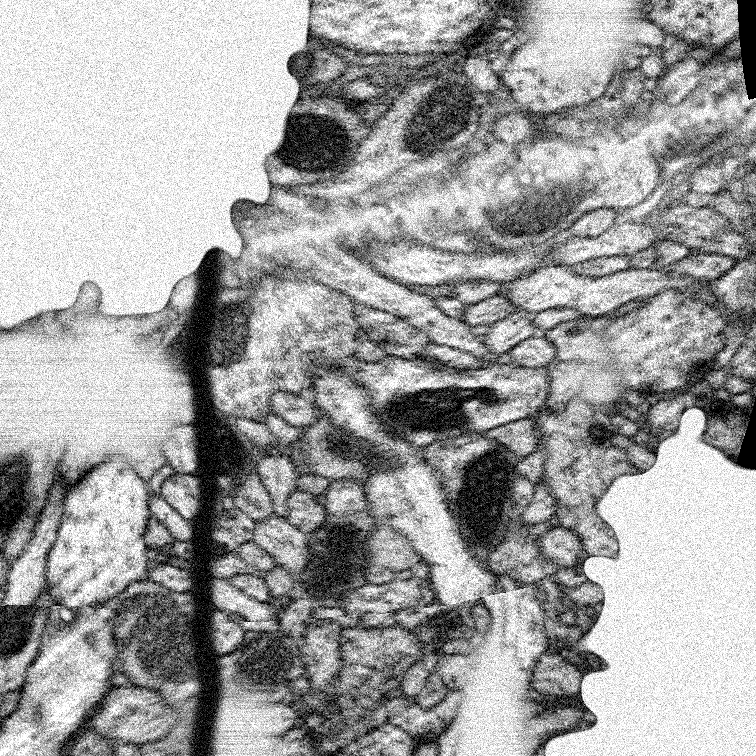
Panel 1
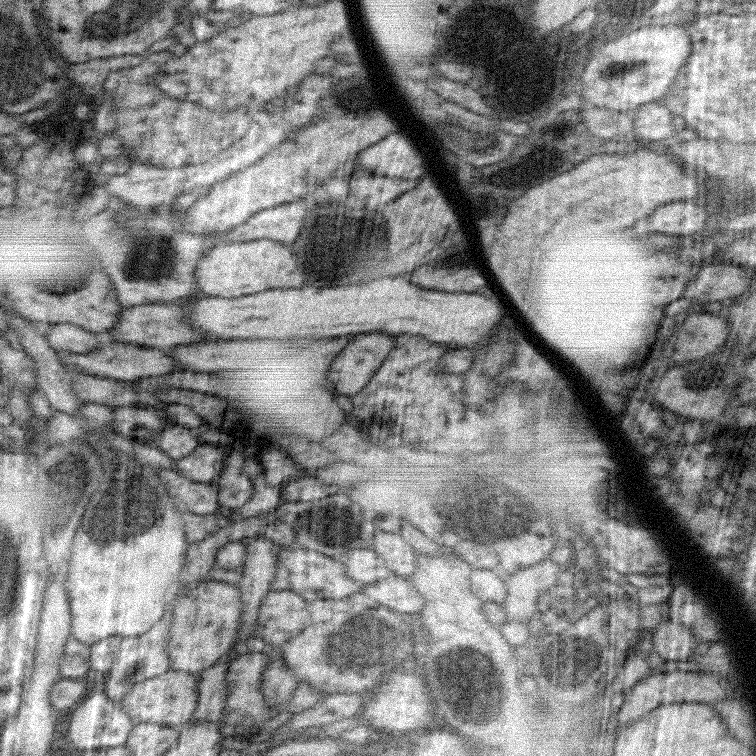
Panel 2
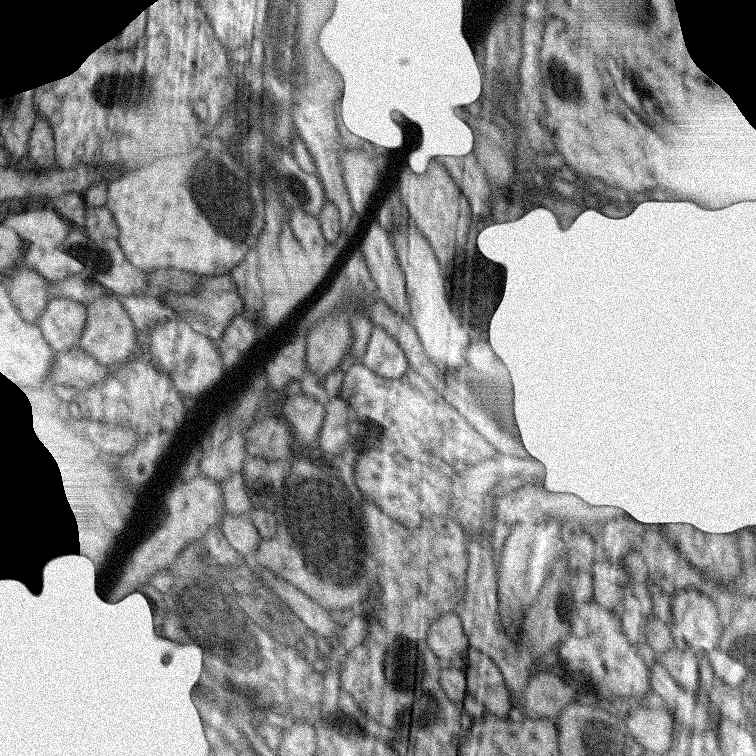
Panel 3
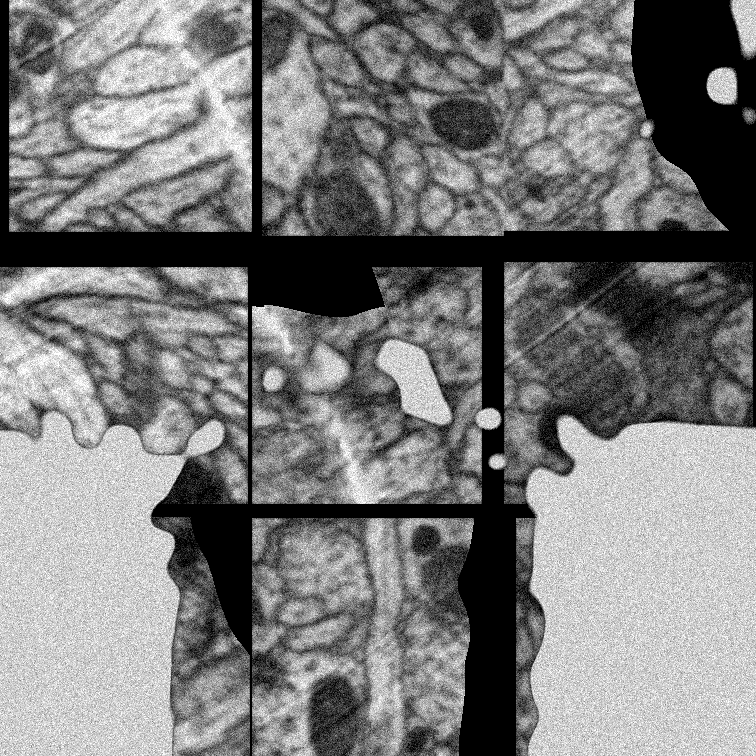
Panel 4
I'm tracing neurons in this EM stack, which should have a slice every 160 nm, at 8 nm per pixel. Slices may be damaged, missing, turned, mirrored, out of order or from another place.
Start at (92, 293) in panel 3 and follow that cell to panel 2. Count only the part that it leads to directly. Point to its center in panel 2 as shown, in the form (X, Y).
(140, 658)

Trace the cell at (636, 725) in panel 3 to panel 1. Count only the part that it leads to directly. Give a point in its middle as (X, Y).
(566, 379)

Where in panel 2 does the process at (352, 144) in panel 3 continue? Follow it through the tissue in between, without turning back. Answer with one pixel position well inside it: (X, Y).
(67, 338)

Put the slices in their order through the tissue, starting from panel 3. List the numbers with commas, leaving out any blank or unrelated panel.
3, 2, 4, 1

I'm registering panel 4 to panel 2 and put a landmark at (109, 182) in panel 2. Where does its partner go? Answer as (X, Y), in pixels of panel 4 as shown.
(19, 1)

